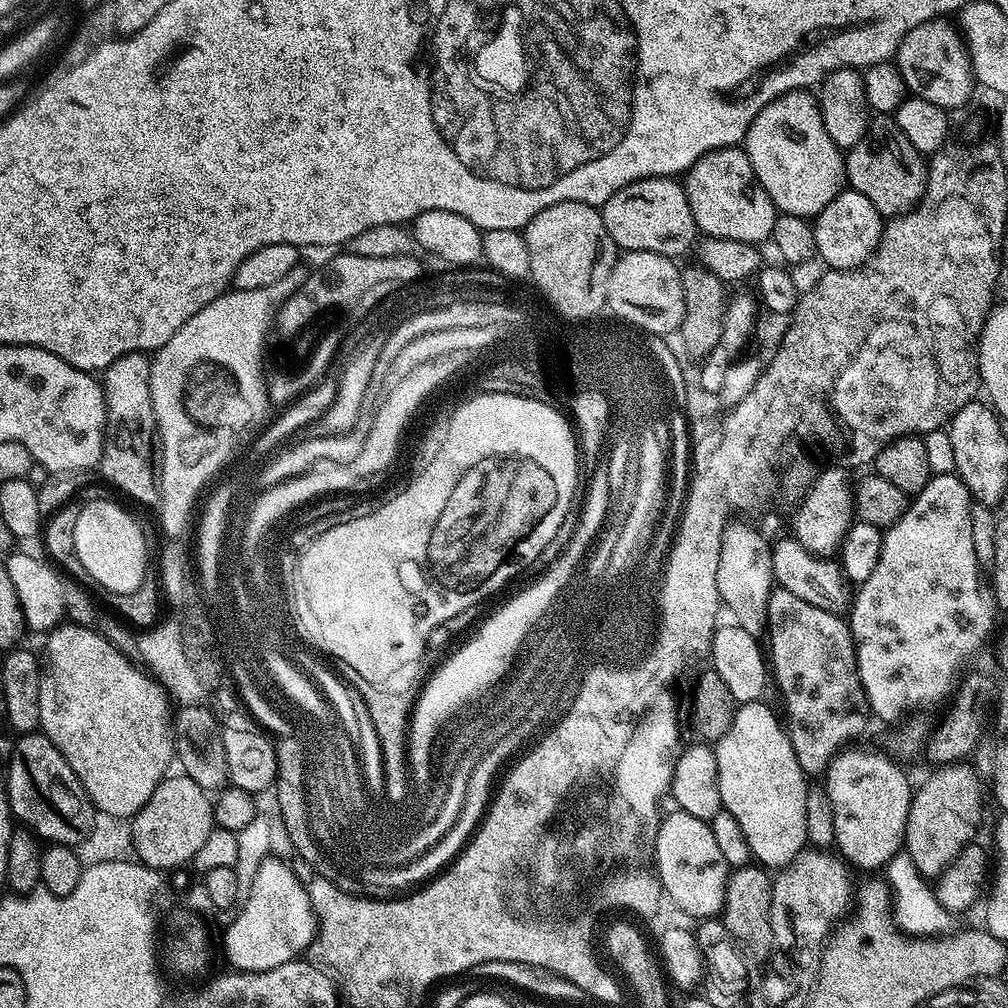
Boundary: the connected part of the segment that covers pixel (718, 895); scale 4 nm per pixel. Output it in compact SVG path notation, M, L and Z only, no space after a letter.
M672 810L659 821L656 834L654 861L660 871L658 883L666 893L688 916L695 918L716 918L724 911L724 886L728 882L730 869L726 858L718 850L718 841L714 839L711 823Z

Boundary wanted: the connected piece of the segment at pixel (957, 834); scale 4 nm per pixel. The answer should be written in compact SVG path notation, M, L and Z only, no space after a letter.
M955 762L937 767L924 780L924 785L915 789L912 805L906 818L903 847L910 854L914 866L925 878L939 877L951 864L954 857L968 844L973 843L976 827L980 824L980 815L984 812L984 792L980 789L982 777L968 762Z

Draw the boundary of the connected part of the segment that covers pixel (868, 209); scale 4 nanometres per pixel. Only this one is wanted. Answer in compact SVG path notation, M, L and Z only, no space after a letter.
M851 190L839 192L834 202L830 202L830 206L826 206L815 217L816 255L821 261L824 259L832 270L858 268L872 257L884 225L885 221L880 212L874 210L870 198L862 198L862 194Z

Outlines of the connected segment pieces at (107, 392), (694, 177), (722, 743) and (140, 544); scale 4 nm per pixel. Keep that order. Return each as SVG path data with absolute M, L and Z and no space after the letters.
M143 352L118 358L102 373L104 391L104 445L98 472L116 488L133 496L140 504L155 505L158 500L158 472L154 467L156 419L150 398L150 360Z
M743 147L716 148L707 152L688 169L682 183L690 202L690 214L694 214L697 229L704 236L730 238L754 245L771 237L778 209L764 187L756 181L750 158Z
M752 700L737 707L730 730L715 741L714 747L723 811L734 814L738 826L742 826L742 834L746 834L753 857L765 869L785 868L808 844L806 794L810 787L806 773L798 766L785 725L764 702Z
M92 500L88 505L85 503L78 514L78 526L74 526L74 546L82 566L86 566L94 582L104 587L105 593L130 594L142 586L147 573L144 571L148 568L148 544L144 541L139 522L122 505L112 500Z

